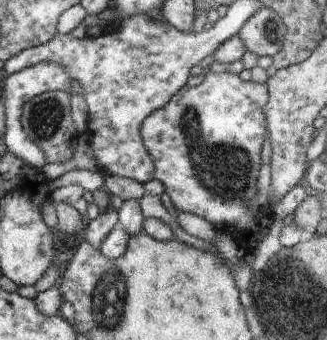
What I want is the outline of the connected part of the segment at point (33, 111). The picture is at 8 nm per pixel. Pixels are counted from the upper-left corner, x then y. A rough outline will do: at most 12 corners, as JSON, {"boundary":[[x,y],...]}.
{"boundary":[[71,97],[27,101],[21,126],[48,164],[68,161],[80,130]]}

